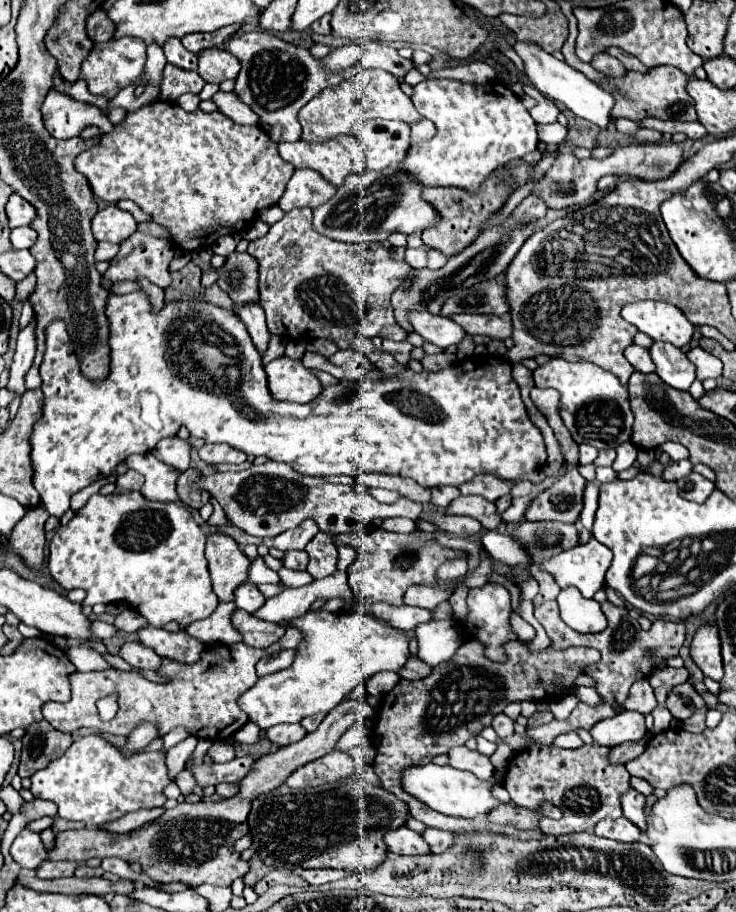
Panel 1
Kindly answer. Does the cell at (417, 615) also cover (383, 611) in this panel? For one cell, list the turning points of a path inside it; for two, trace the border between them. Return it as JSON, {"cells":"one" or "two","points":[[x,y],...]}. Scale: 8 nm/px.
{"cells":"one","points":[[402,614]]}

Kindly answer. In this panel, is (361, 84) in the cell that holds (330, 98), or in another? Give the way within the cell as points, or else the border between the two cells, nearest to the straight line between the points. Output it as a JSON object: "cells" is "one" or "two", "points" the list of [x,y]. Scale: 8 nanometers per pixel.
{"cells":"one","points":[[345,100]]}

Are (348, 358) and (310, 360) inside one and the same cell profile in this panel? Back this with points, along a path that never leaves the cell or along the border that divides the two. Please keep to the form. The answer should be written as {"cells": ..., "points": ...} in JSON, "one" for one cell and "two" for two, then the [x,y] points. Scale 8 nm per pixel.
{"cells":"two","points":[[329,358],[329,360],[334,365],[337,365],[338,367],[341,367],[344,370],[345,380]]}

